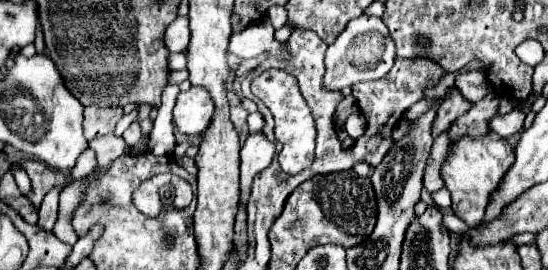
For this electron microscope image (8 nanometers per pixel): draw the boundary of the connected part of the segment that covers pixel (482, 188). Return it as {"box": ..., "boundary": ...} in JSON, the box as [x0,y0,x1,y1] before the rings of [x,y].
{"box":[442,133,514,225],"boundary":[[[488,133],[482,139],[460,139],[448,151],[448,159],[442,165],[442,179],[452,193],[452,211],[468,225],[480,225],[486,215],[486,207],[496,187],[500,187],[504,175],[514,163],[514,149],[498,133]]]}

